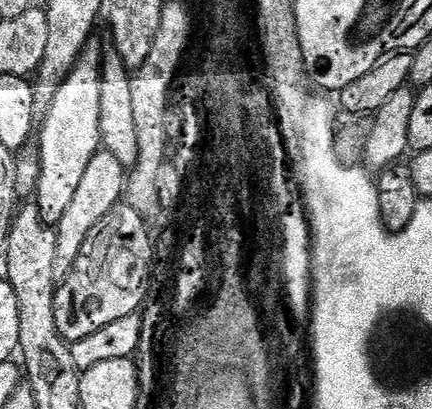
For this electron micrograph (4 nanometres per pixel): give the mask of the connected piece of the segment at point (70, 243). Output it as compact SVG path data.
M100 150L88 162L88 168L84 170L84 178L80 178L80 186L76 186L76 194L72 197L68 210L64 210L64 218L60 218L60 222L56 225L58 237L52 266L55 281L65 280L66 275L72 270L72 266L80 254L80 246L84 246L84 238L88 238L92 226L96 226L96 222L100 222L100 218L104 218L104 214L111 212L123 199L122 188L124 192L122 164L116 162L116 158L112 158L112 154Z

